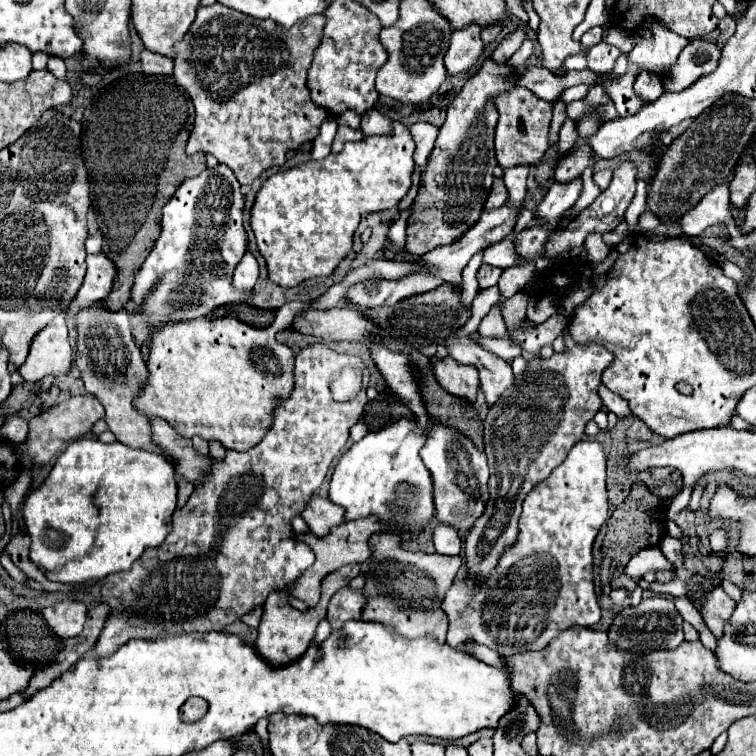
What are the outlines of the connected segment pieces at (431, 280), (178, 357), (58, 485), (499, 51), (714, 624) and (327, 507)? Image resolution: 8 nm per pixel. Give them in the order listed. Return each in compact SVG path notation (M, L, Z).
M506 202L504 208L502 208L502 212L488 212L488 216L482 216L482 218L480 218L462 238L458 238L456 242L452 242L452 244L448 244L448 246L440 246L440 248L430 250L428 254L420 256L418 262L426 266L424 272L406 276L406 278L402 278L402 280L380 280L380 282L376 284L376 292L374 292L374 294L368 294L368 284L362 282L362 284L352 286L352 288L348 290L348 294L346 294L346 298L348 298L352 304L356 304L356 306L360 306L362 310L366 310L366 308L372 308L372 306L382 306L382 304L394 306L398 300L404 300L404 298L414 296L414 294L428 292L428 290L436 288L440 282L448 282L448 284L452 284L454 290L462 292L462 270L464 270L464 266L468 264L468 260L470 260L480 248L486 248L486 246L490 246L490 244L496 244L498 240L502 240L504 236L508 236L510 230L514 228L514 224L516 224L516 216L518 216L518 214L520 214L520 210L512 210L510 204Z
M200 316L194 320L178 320L164 324L150 324L152 336L148 340L148 378L142 392L134 398L134 408L140 414L160 416L176 424L176 430L188 438L202 436L206 440L220 440L226 448L248 450L260 442L264 428L270 424L268 416L276 396L288 396L292 390L292 360L288 346L276 342L276 328L252 328L242 324L236 316Z
M94 438L74 440L56 460L44 484L24 502L24 522L32 538L30 560L52 582L82 584L112 572L126 572L148 548L158 548L172 530L172 514L178 506L176 470L168 456L134 450L122 442L104 444Z
M520 26L520 28L516 28L514 32L510 32L496 48L494 48L494 52L492 52L492 58L496 60L496 62L504 62L506 58L510 58L520 46L522 46L522 42L524 42L524 38L526 38L526 32L524 32L524 26Z
M718 586L712 592L708 592L702 600L696 600L696 598L688 598L688 600L700 612L710 632L720 640L724 636L724 626L736 608L732 598Z
M312 496L308 508L304 508L304 512L302 512L302 518L308 522L310 530L316 536L324 538L324 536L328 536L328 532L336 524L342 524L342 520L344 520L344 508L332 504L330 500Z

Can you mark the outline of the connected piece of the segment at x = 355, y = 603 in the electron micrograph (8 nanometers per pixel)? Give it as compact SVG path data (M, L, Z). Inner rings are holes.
M348 586L338 590L332 596L330 608L328 608L328 620L332 628L342 628L348 620L360 620L360 612L364 606L364 598L360 596L360 590L350 590Z

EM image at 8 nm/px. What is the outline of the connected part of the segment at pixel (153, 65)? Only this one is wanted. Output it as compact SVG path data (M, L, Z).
M142 50L140 54L140 64L142 64L142 70L146 74L172 74L172 58L168 56L162 56L162 54L154 54L154 52L148 52L148 50Z

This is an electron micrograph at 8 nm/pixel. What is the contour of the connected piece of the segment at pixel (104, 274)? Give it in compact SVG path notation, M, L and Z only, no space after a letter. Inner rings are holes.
M104 252L98 254L88 254L86 258L88 264L88 272L84 276L82 288L78 290L76 298L70 304L70 318L84 306L102 300L110 294L112 286L114 286L114 278L118 274L118 268L114 266L112 260L108 260L108 256Z

